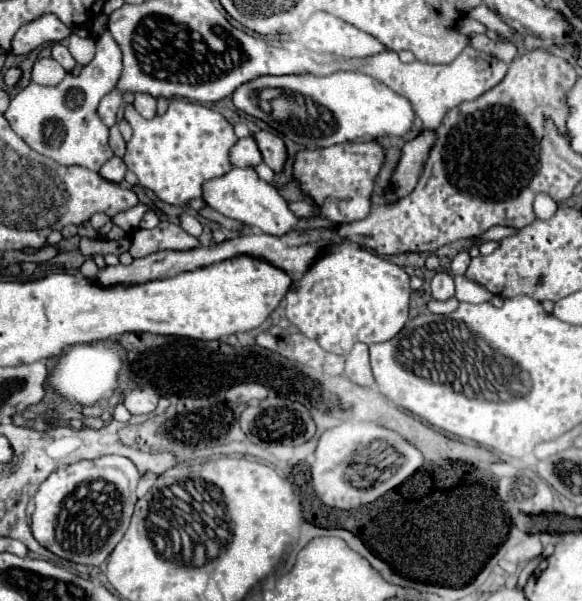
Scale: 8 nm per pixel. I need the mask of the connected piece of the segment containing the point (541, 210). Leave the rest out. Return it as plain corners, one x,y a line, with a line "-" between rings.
538,194
536,196
536,202
534,202
534,212
540,220
548,220
554,216
558,204
548,196
548,194

